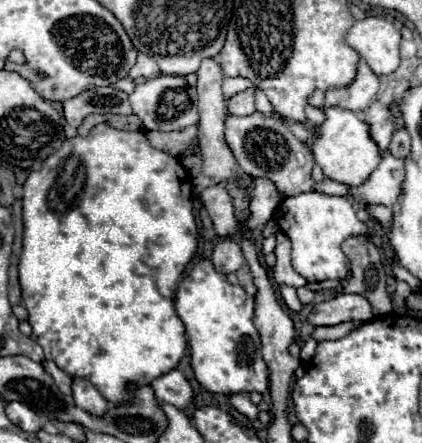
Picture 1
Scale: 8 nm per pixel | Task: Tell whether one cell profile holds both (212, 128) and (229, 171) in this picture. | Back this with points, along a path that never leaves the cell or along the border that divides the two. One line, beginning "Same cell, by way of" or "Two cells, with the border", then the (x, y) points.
Same cell, by way of (218, 151)

